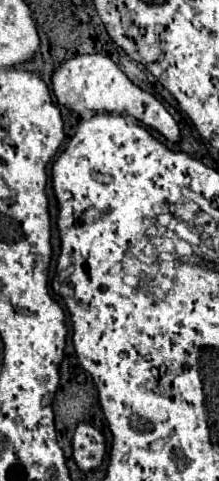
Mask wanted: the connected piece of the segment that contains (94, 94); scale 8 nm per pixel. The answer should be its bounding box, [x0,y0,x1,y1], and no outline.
[51,54,179,144]

